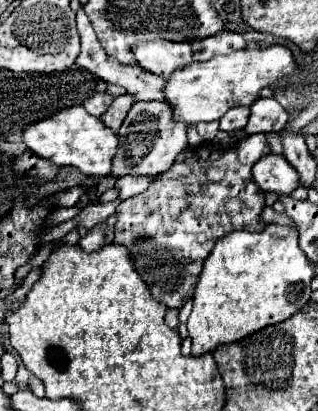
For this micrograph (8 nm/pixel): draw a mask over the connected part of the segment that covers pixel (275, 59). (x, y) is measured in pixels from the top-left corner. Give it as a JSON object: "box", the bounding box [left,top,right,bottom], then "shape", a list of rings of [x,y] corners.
{"box":[166,45,300,125],"shape":[[[284,45],[232,51],[174,71],[166,83],[166,101],[172,105],[174,117],[188,125],[198,121],[218,121],[230,107],[250,107],[264,87],[294,79],[300,73],[292,51]]]}

